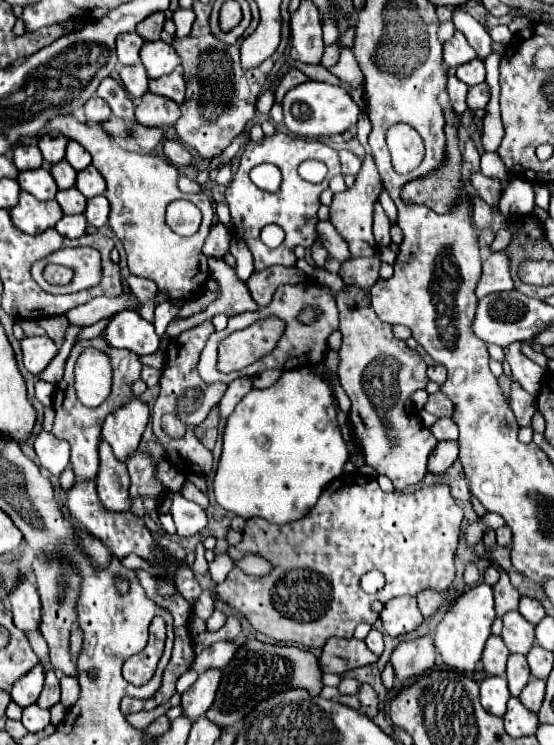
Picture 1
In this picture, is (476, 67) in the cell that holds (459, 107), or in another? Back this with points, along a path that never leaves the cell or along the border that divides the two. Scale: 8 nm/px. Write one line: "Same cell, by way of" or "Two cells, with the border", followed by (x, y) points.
Two cells, with the border (454, 71), (455, 75), (460, 80), (462, 80), (462, 82), (465, 82), (469, 87)

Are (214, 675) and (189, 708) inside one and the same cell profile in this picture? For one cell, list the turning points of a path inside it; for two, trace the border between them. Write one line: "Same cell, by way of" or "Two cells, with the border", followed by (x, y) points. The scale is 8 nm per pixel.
Same cell, by way of (205, 694)

